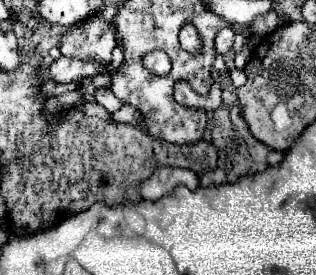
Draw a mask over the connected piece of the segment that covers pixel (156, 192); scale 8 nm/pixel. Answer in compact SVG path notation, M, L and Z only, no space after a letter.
M160 166L154 174L140 182L138 192L144 200L158 200L170 194L176 186L188 186L190 190L198 188L198 176L188 168L174 168L174 166Z

